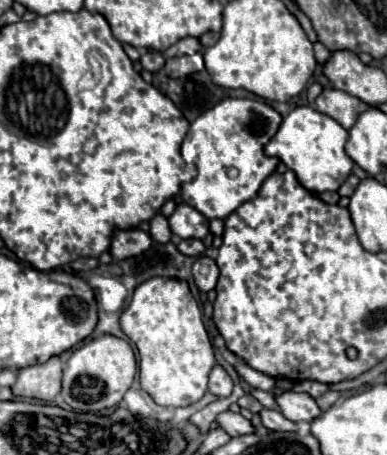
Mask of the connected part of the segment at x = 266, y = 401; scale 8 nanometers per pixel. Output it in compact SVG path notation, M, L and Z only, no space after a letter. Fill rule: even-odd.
M251 388L251 392L249 392L253 398L257 398L259 402L261 402L261 406L263 408L269 408L269 410L277 410L279 406L277 406L277 400L273 398L273 394L271 392L263 392L263 390L257 390L257 388Z

